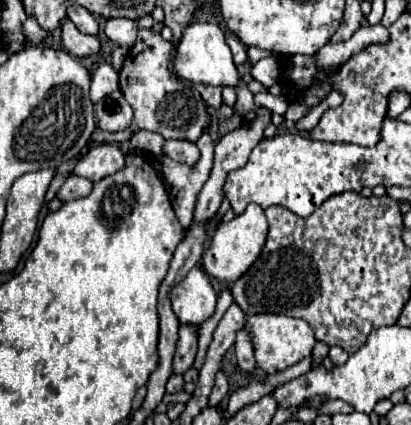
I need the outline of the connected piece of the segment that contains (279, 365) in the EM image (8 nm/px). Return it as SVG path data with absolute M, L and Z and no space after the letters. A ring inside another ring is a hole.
M261 313L247 317L247 329L253 335L253 347L255 347L255 359L257 365L265 373L277 373L283 371L301 359L309 357L315 345L315 333L311 331L311 325L303 319L287 317L287 315L275 315L275 313Z

